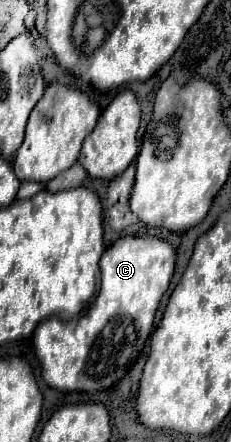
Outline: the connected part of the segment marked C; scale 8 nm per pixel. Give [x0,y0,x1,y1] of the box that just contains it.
[33,235,175,391]

